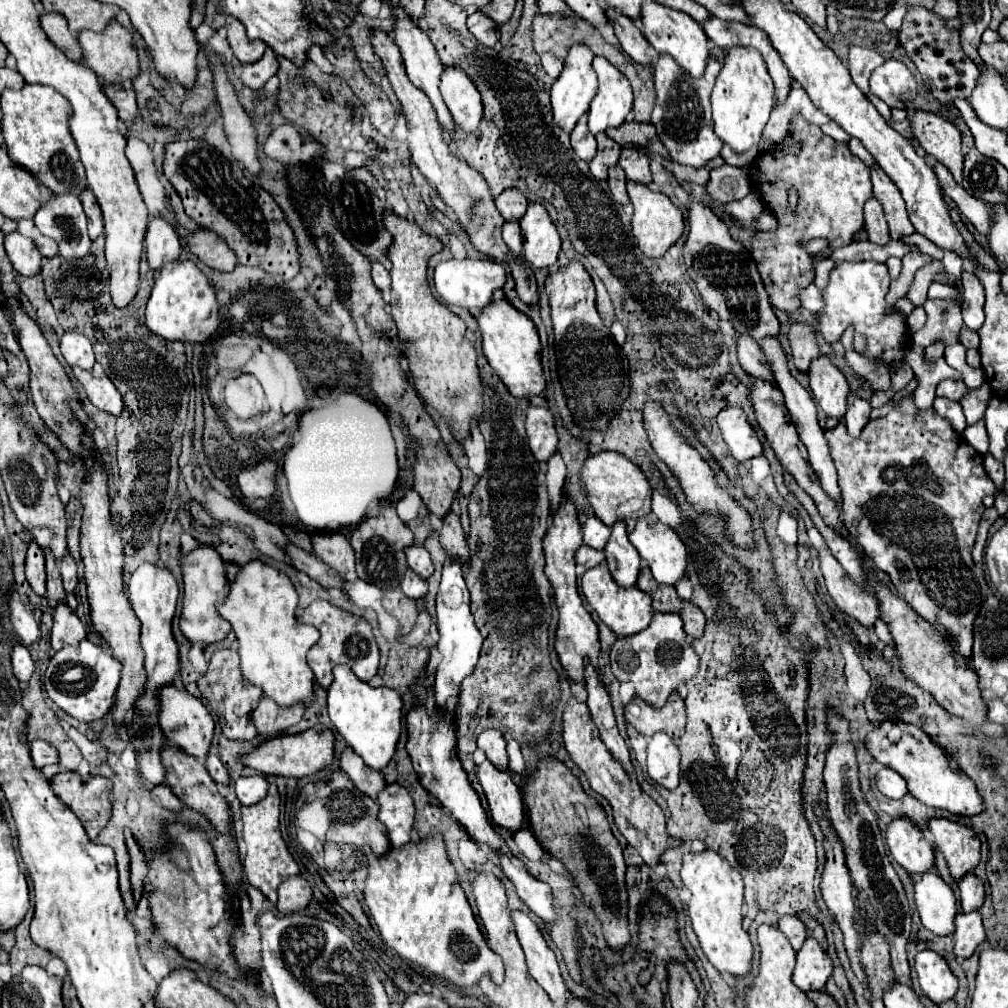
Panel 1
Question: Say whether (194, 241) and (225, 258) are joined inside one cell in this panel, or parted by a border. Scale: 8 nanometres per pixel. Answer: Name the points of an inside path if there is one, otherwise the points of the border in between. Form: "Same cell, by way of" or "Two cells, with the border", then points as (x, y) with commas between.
Same cell, by way of (210, 243)

